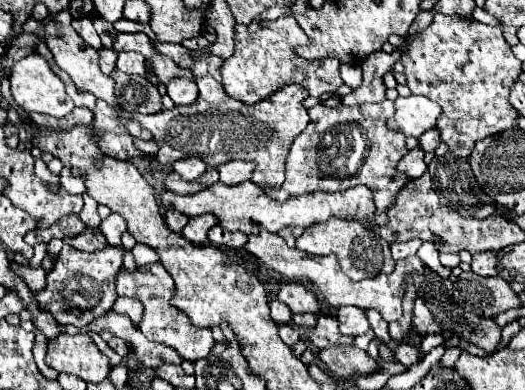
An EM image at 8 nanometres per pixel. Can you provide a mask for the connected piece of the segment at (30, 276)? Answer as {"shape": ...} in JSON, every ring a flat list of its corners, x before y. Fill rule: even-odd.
{"shape":[[16,265,16,273,26,281,26,285,32,289,32,291,40,291,46,287,46,273,44,269,32,269,32,267,22,267,22,265]]}

